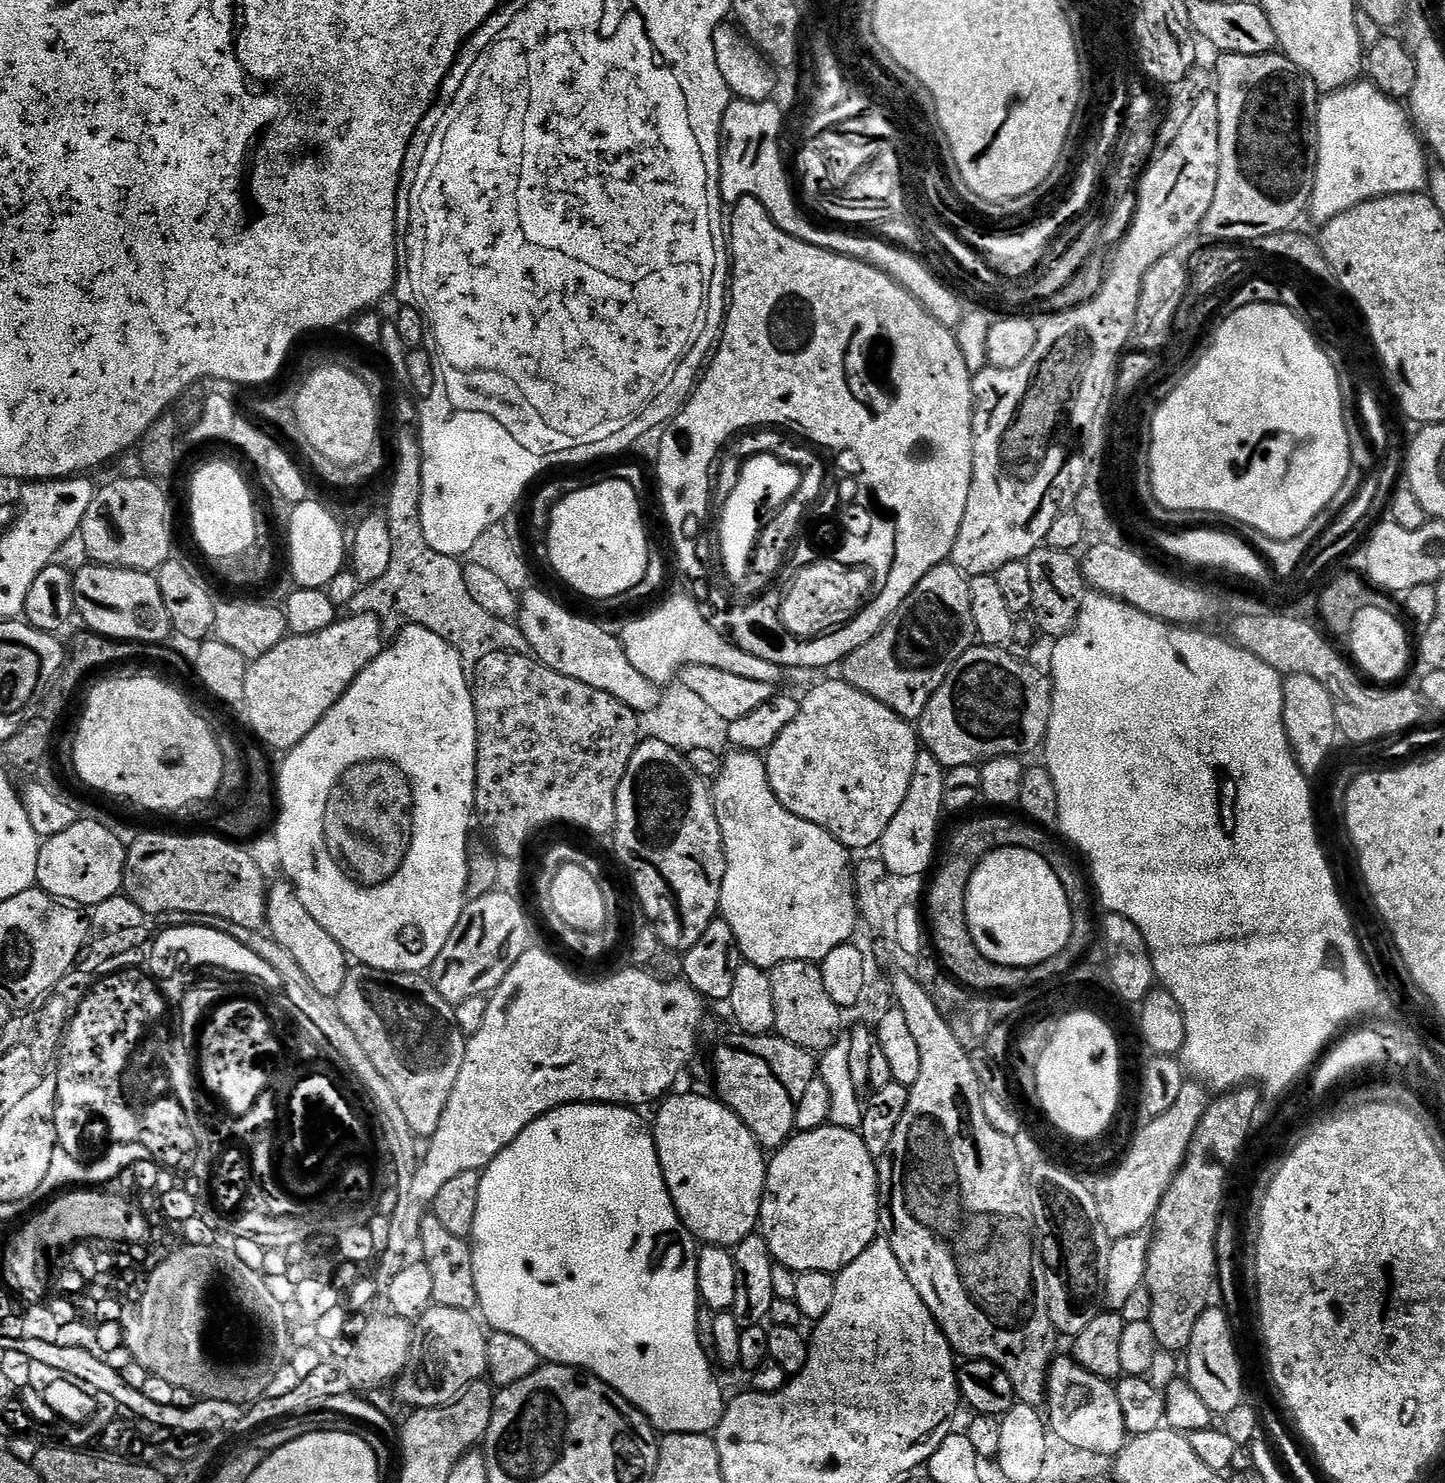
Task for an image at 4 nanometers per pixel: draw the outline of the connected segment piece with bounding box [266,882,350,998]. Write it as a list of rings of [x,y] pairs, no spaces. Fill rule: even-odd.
[[[290,882],[283,883],[273,883],[268,889],[267,931],[272,939],[278,942],[278,946],[282,946],[282,950],[286,950],[286,954],[290,954],[290,958],[294,958],[294,962],[298,962],[302,974],[306,974],[310,986],[314,986],[314,990],[318,990],[318,994],[335,998],[342,990],[342,982],[346,982],[350,957],[342,946],[338,946],[338,942],[334,938],[330,938],[330,934],[326,934],[326,930],[322,930],[322,926],[318,926],[318,922],[314,922],[310,910],[306,910],[306,906],[302,906],[302,898],[298,898],[294,886]]]

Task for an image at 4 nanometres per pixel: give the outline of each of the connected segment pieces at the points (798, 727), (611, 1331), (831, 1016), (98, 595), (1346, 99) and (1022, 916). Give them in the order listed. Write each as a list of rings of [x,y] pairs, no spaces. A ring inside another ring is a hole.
[[[843,678],[824,680],[802,696],[798,718],[794,718],[794,722],[778,734],[778,742],[768,749],[768,781],[778,802],[782,802],[784,808],[791,809],[792,776],[800,776],[804,793],[800,796],[800,808],[795,809],[798,818],[825,828],[849,850],[875,849],[886,826],[890,826],[890,818],[894,818],[896,813],[898,796],[892,793],[896,788],[896,780],[892,776],[901,776],[905,781],[914,778],[914,762],[921,750],[917,729],[894,710],[870,698],[870,694],[850,686]]]
[[[567,1104],[555,1108],[530,1122],[530,1126],[526,1126],[526,1130],[522,1130],[522,1134],[518,1134],[518,1138],[514,1138],[514,1142],[483,1169],[478,1190],[478,1214],[474,1214],[474,1230],[470,1237],[478,1312],[486,1324],[488,1319],[489,1329],[514,1334],[514,1338],[522,1338],[522,1342],[534,1346],[541,1361],[564,1364],[567,1368],[578,1368],[597,1376],[625,1396],[661,1433],[711,1433],[724,1416],[726,1396],[720,1393],[720,1384],[712,1373],[713,1361],[698,1344],[695,1328],[695,1316],[702,1307],[698,1290],[698,1241],[678,1218],[664,1181],[652,1129],[647,1123],[644,1125],[643,1118],[636,1112],[639,1111],[615,1104]]]
[[[811,960],[782,962],[778,967],[771,969],[770,975],[772,977],[770,990],[774,990],[775,1035],[782,1037],[786,1042],[794,1042],[794,1046],[802,1046],[813,1054],[830,1050],[842,1031],[842,1025],[840,1025],[842,1009],[836,1005],[834,998],[830,998],[826,990],[826,982],[822,982],[822,970],[819,963]]]
[[[85,563],[85,568],[75,573],[72,585],[76,595],[76,611],[79,619],[84,619],[85,629],[107,636],[110,640],[139,642],[146,644],[164,644],[167,636],[173,635],[170,614],[166,614],[166,602],[162,602],[162,590],[155,575],[150,572],[136,572],[134,569],[110,568],[106,565]]]
[[[1357,82],[1347,84],[1345,88],[1339,88],[1337,92],[1329,92],[1321,99],[1318,118],[1318,142],[1316,143],[1316,177],[1314,178],[1314,190],[1312,191],[1312,202],[1310,205],[1310,216],[1317,220],[1317,225],[1323,226],[1334,219],[1338,214],[1350,210],[1367,200],[1377,200],[1383,196],[1397,196],[1398,194],[1410,194],[1411,192],[1424,192],[1428,187],[1429,162],[1424,161],[1425,145],[1414,127],[1409,113],[1397,101],[1391,100],[1386,94],[1382,94],[1371,82]]]
[[[993,848],[991,852],[987,852],[980,860],[980,863],[971,869],[972,877],[967,877],[966,887],[963,889],[962,895],[966,898],[966,922],[970,934],[974,938],[974,942],[978,946],[978,950],[982,950],[985,958],[998,964],[1002,968],[1033,968],[1035,964],[1046,962],[1050,958],[1054,958],[1059,952],[1067,948],[1072,930],[1074,927],[1074,908],[1073,901],[1068,899],[1068,890],[1062,881],[1058,878],[1055,867],[1051,863],[1048,864],[1043,855],[1039,852],[1032,852],[1028,848]]]

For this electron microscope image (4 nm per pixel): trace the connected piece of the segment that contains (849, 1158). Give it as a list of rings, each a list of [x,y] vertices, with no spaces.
[[[825,1126],[809,1132],[796,1132],[791,1140],[787,1140],[781,1148],[775,1149],[771,1153],[767,1166],[768,1173],[764,1183],[764,1197],[760,1207],[758,1228],[764,1240],[768,1243],[768,1249],[775,1263],[786,1266],[797,1274],[802,1272],[830,1272],[836,1274],[839,1273],[840,1269],[850,1266],[850,1262],[854,1262],[854,1258],[858,1258],[858,1254],[862,1254],[862,1250],[869,1248],[878,1239],[878,1233],[882,1228],[880,1223],[880,1173],[877,1161],[870,1154],[870,1150],[866,1150],[866,1142],[862,1142],[859,1131]]]

